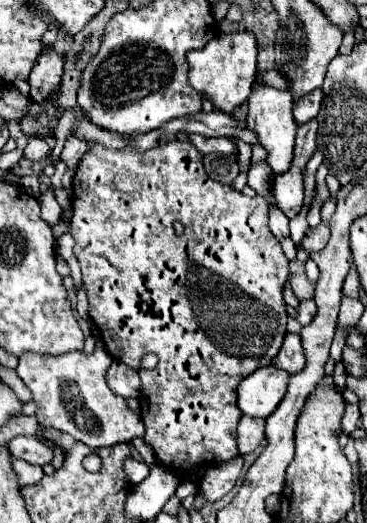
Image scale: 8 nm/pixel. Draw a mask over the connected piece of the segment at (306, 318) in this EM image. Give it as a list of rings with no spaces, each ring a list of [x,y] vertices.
[[[313,299],[299,301],[297,317],[295,317],[295,319],[297,319],[301,325],[309,325],[309,323],[311,323],[311,319],[315,317],[315,311],[317,311],[317,307],[315,307],[315,301],[313,301]]]

